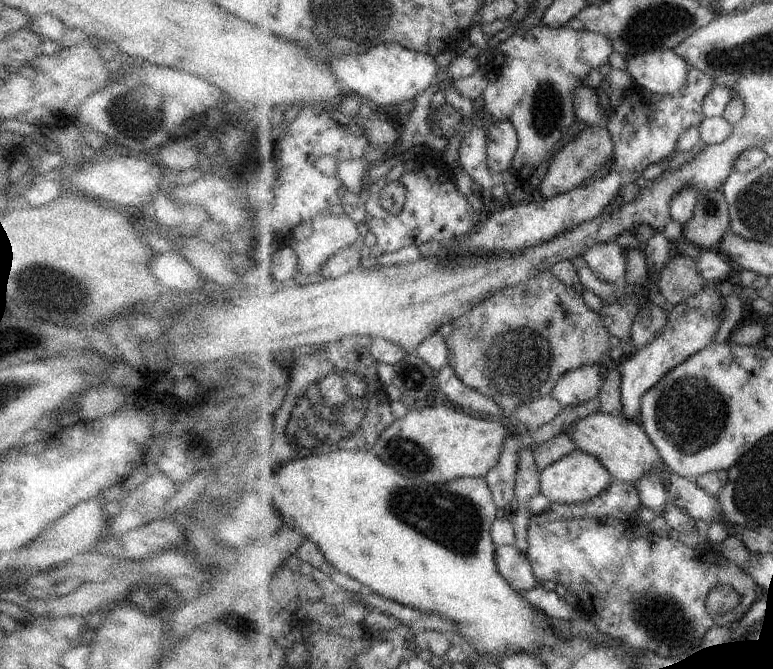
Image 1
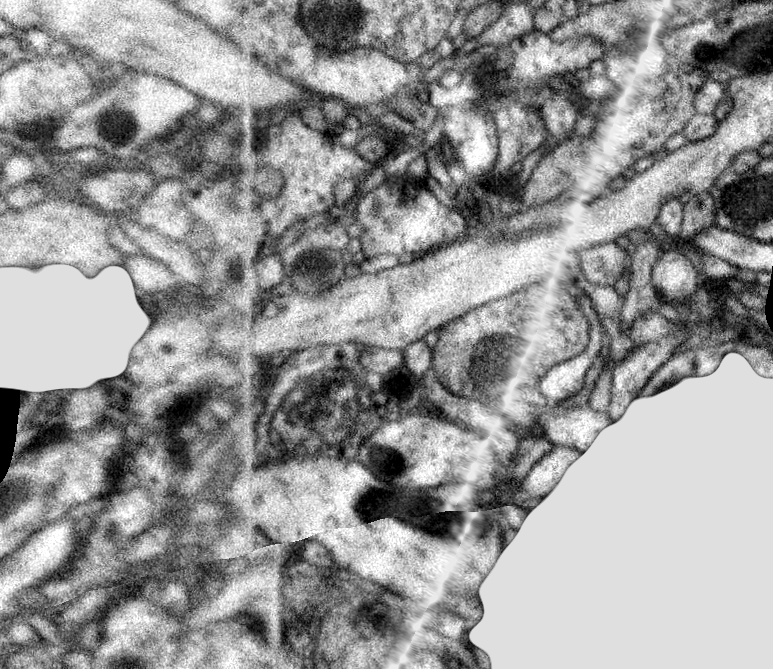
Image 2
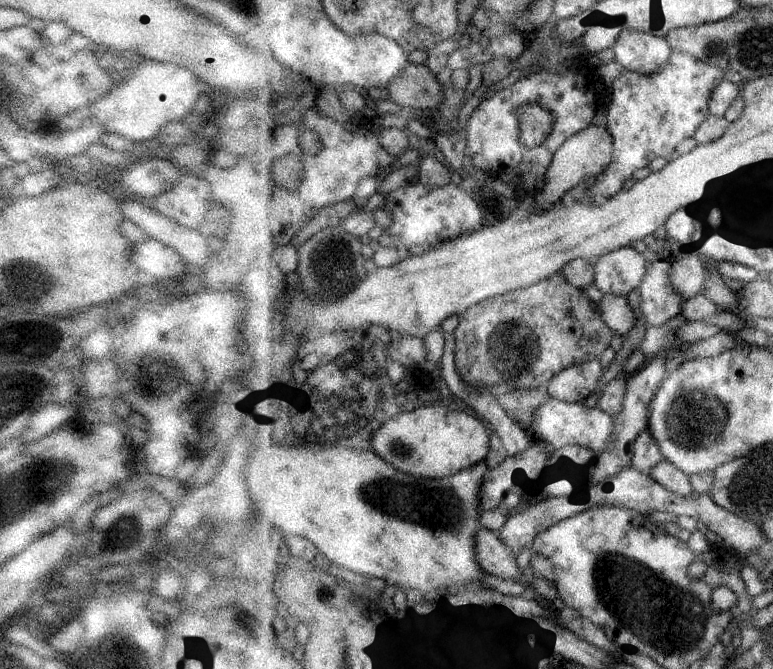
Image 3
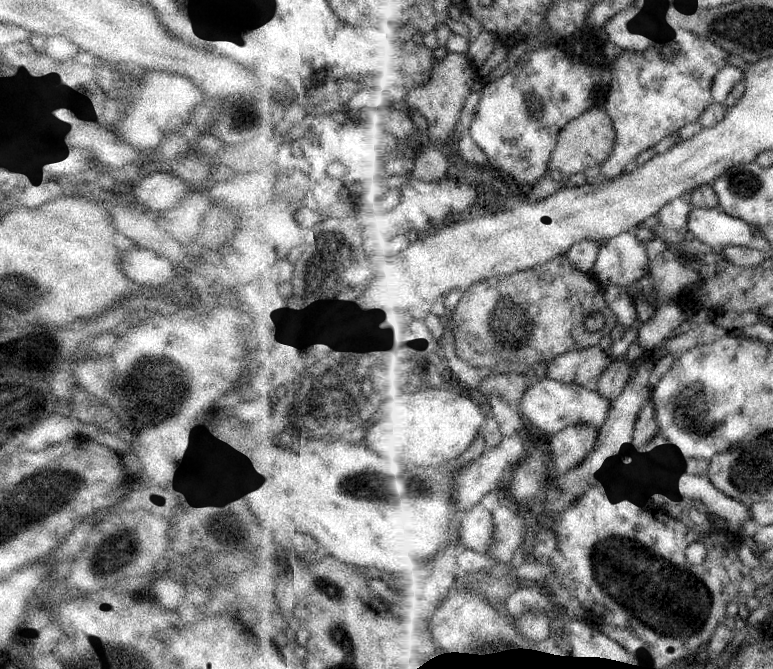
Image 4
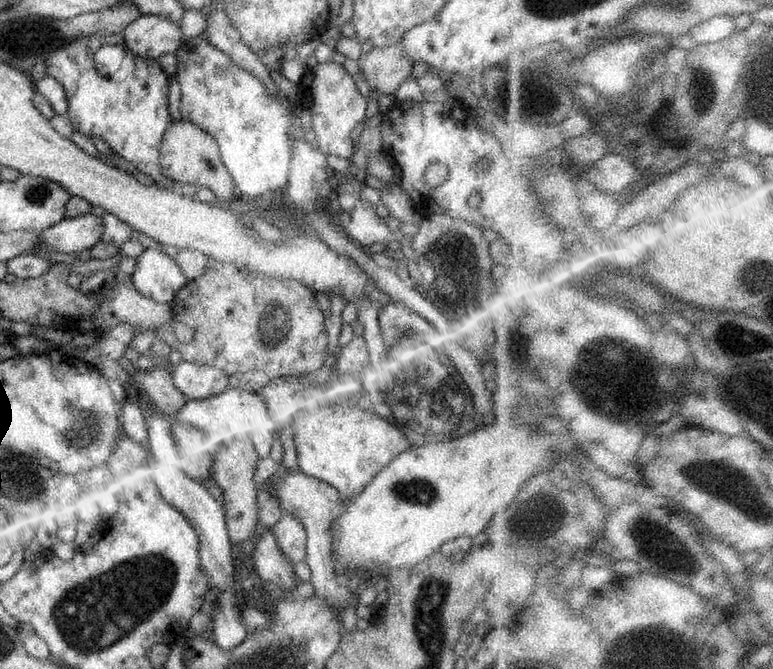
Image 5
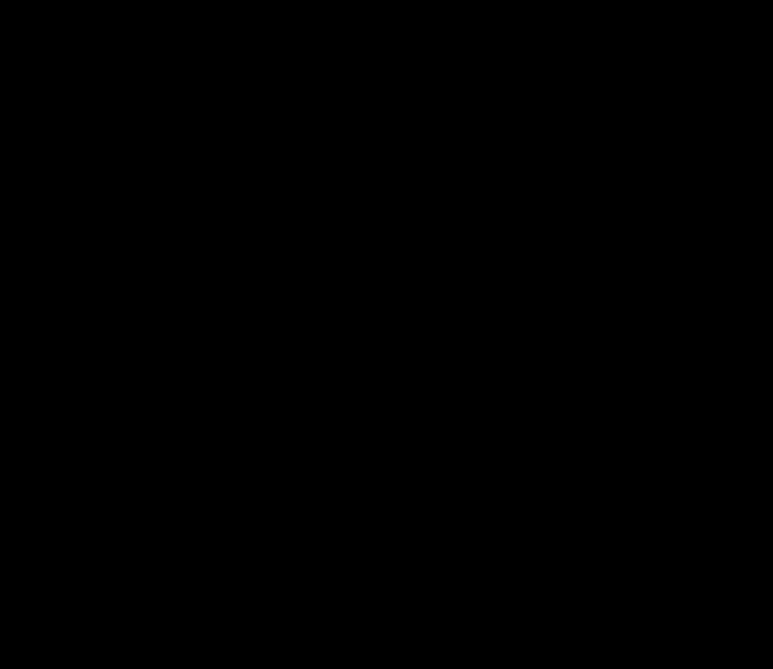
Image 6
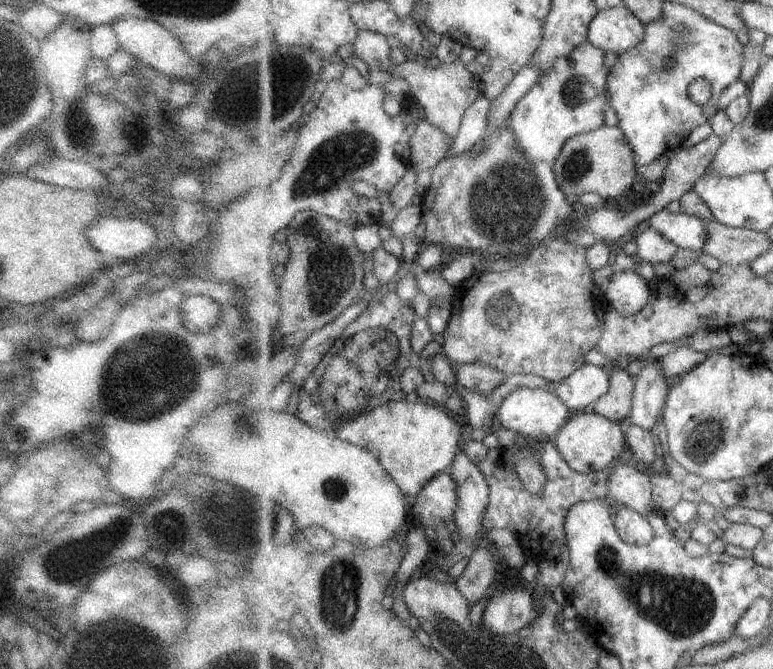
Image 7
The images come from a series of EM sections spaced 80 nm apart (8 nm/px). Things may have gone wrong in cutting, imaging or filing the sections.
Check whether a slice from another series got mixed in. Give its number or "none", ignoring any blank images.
none

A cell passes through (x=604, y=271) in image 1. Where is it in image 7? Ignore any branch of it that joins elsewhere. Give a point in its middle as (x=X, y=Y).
(x=628, y=292)

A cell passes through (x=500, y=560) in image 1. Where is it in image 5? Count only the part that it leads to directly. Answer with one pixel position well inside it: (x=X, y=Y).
(x=289, y=535)

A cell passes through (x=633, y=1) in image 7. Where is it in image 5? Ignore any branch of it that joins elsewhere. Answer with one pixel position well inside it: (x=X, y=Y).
(x=22, y=42)

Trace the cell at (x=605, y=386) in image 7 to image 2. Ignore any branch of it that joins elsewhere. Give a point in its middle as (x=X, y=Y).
(x=567, y=380)

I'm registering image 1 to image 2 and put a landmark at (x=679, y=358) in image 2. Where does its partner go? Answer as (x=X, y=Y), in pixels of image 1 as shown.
(x=690, y=361)

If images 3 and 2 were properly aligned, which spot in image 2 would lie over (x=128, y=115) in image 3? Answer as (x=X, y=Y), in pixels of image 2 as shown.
(x=111, y=124)

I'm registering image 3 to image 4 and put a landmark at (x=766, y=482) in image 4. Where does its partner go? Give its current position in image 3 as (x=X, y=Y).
(x=766, y=497)

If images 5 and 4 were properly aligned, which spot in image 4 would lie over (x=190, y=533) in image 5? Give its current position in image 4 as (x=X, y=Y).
(x=575, y=515)

